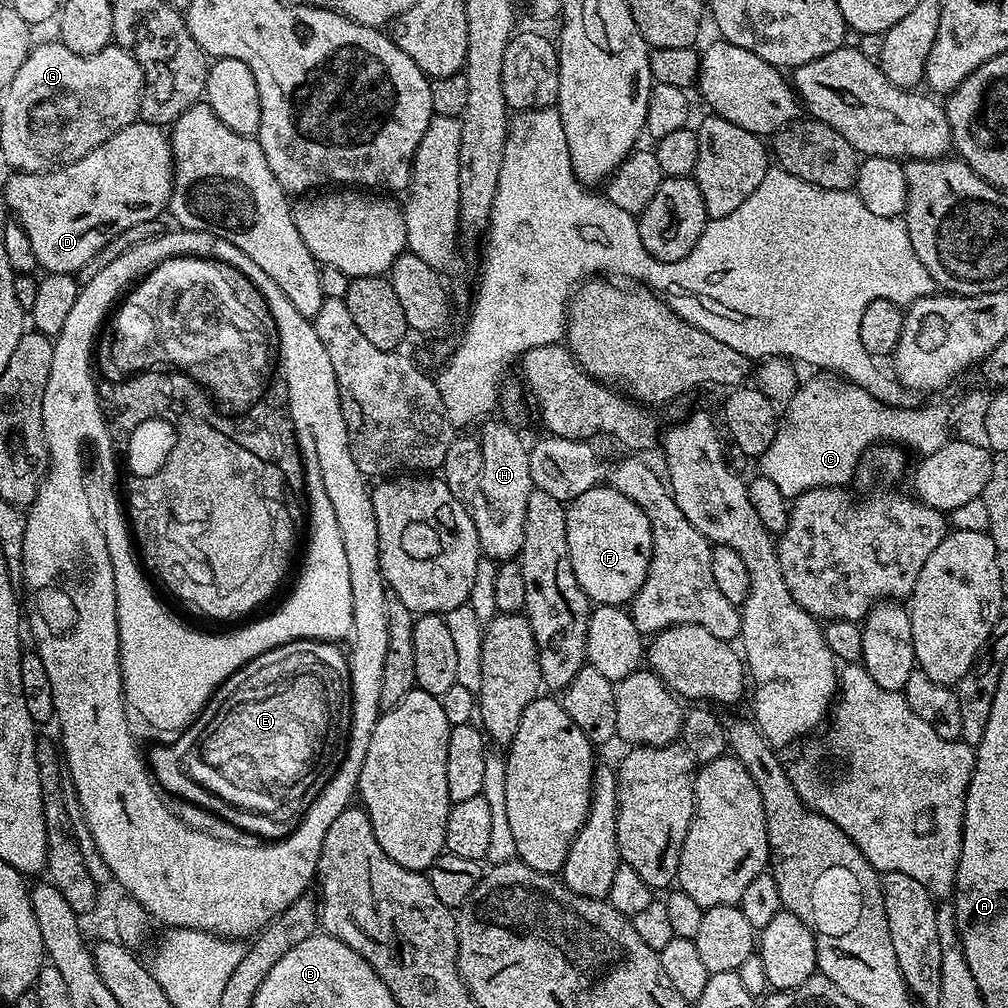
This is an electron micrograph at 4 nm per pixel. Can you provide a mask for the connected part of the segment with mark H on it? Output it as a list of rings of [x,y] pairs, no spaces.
[[[500,418],[491,420],[478,432],[482,450],[480,491],[470,511],[474,526],[478,530],[481,553],[493,562],[503,562],[519,557],[526,530],[526,502],[530,502],[533,487],[530,478],[529,445],[524,444],[523,438],[512,429],[515,427],[511,423]]]

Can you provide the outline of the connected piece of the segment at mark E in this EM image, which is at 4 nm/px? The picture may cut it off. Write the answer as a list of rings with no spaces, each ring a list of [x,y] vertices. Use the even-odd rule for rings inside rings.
[[[291,640],[288,644],[280,644],[277,648],[271,648],[262,653],[248,664],[243,664],[231,678],[225,680],[215,692],[212,699],[205,704],[199,716],[179,733],[180,736],[173,744],[164,744],[150,752],[150,767],[157,784],[165,792],[179,796],[181,800],[189,804],[197,804],[199,808],[205,808],[216,816],[223,818],[226,823],[241,828],[242,831],[258,836],[267,842],[280,840],[283,836],[289,836],[300,823],[300,819],[306,814],[306,810],[318,798],[318,794],[330,782],[330,778],[340,768],[344,761],[344,749],[348,747],[348,731],[352,728],[352,693],[348,683],[348,662],[345,653],[339,652],[337,645],[323,640]]]

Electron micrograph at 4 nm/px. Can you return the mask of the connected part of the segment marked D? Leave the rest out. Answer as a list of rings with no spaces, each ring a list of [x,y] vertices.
[[[135,119],[127,124],[118,134],[106,138],[102,146],[90,150],[78,162],[57,166],[47,172],[13,171],[12,177],[4,184],[4,200],[13,212],[20,229],[30,242],[30,250],[34,250],[37,265],[45,273],[75,273],[90,258],[106,246],[122,230],[130,230],[130,226],[138,226],[138,222],[155,220],[168,207],[168,199],[172,193],[172,142],[169,133],[159,124],[147,124],[142,119]]]

